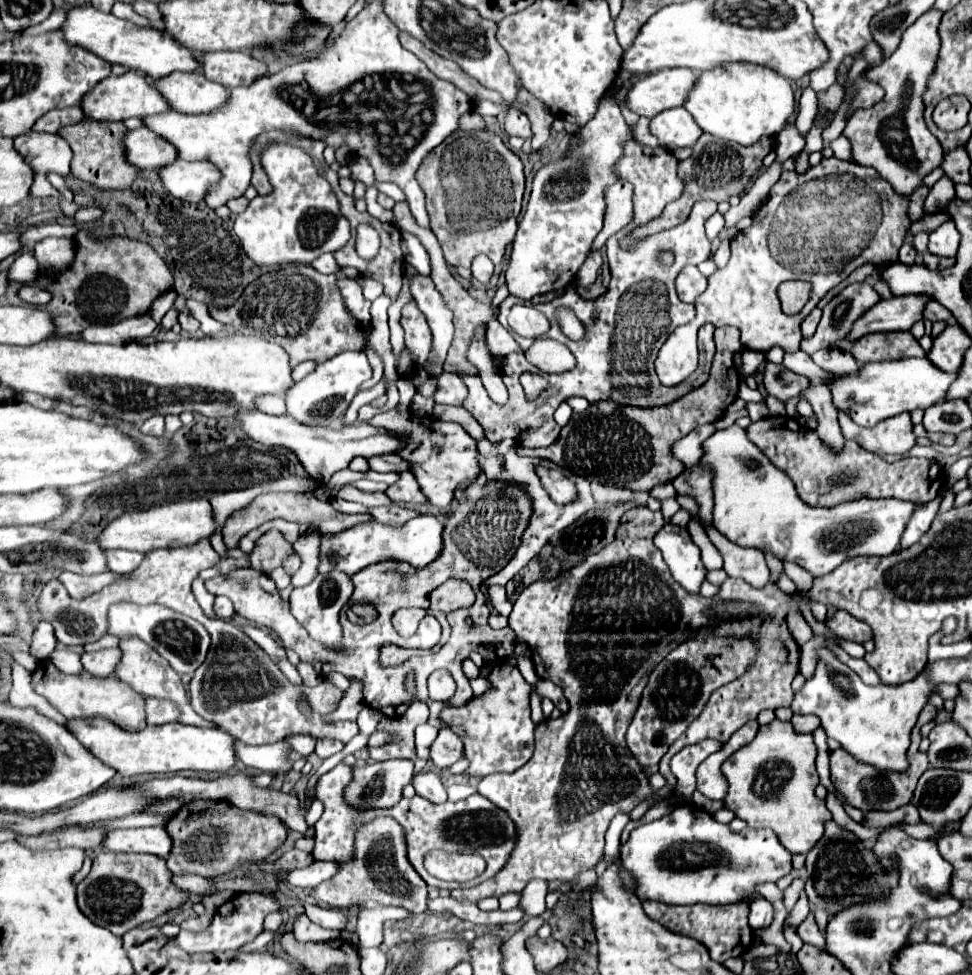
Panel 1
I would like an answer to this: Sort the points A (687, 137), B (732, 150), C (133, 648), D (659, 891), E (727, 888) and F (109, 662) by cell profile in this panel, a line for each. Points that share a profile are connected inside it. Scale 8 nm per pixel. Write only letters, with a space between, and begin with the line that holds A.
A
B
C
D E
F

